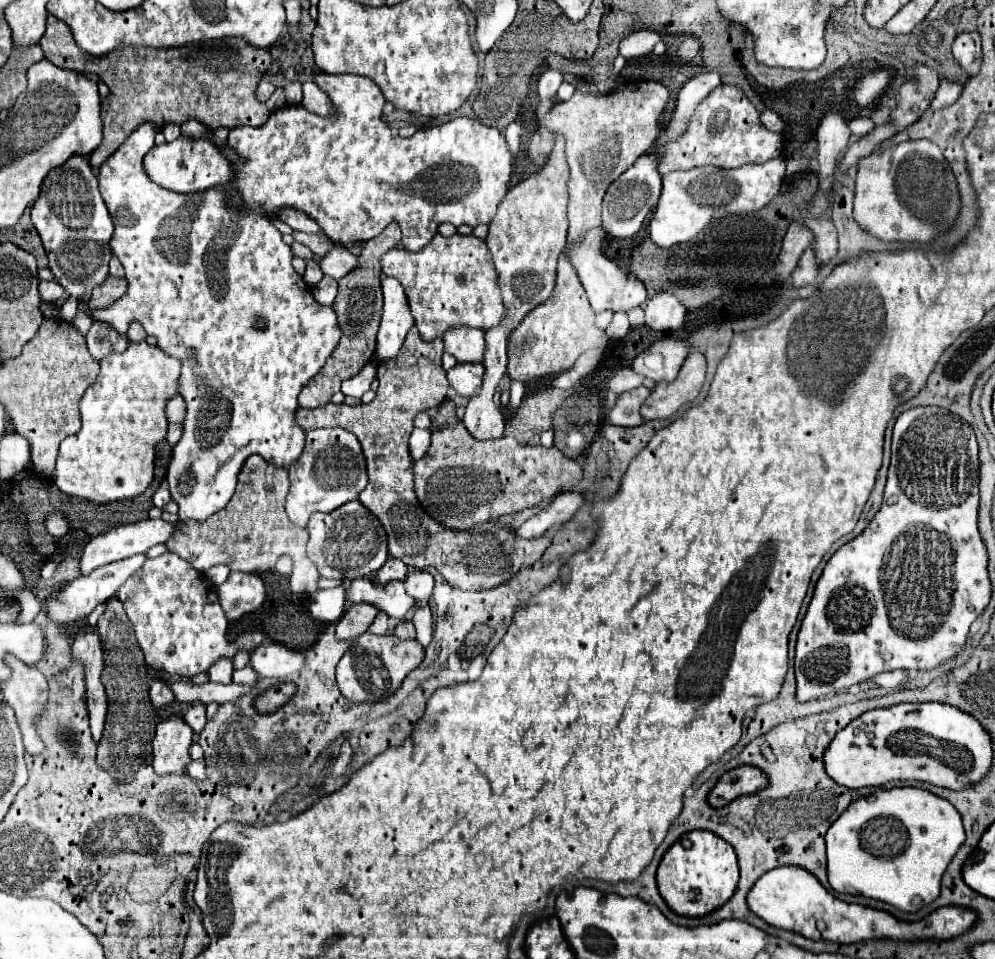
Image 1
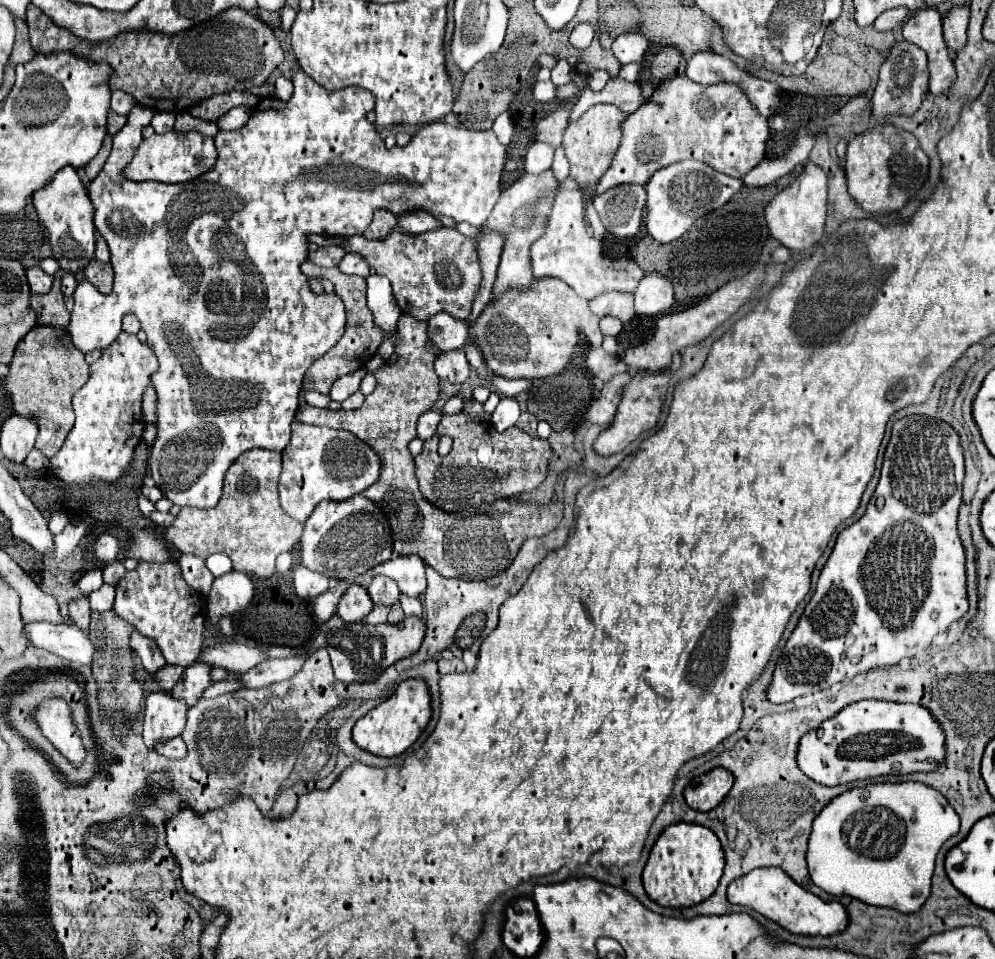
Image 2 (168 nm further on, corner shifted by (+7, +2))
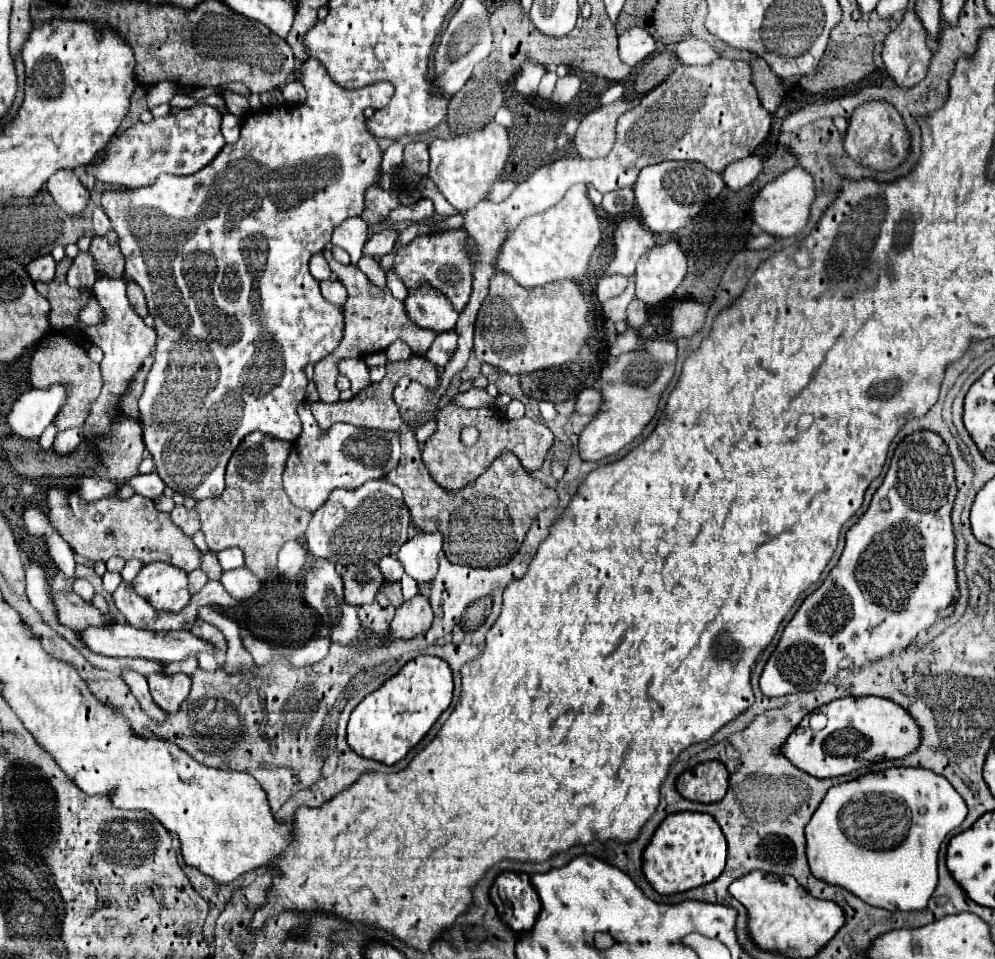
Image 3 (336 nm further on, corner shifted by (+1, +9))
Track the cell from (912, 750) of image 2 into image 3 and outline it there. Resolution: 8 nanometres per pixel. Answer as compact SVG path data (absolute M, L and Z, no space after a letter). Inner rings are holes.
M844 697L836 699L818 709L828 717L828 725L822 731L810 727L810 717L806 717L800 727L788 737L784 745L784 755L802 771L826 779L848 775L856 769L880 763L884 759L894 761L912 755L922 741L922 729L914 717L904 711L902 705L892 703L882 697Z

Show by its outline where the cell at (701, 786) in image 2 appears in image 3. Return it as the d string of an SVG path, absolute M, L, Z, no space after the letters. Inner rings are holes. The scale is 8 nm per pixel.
M706 761L690 771L684 771L678 779L678 791L684 799L698 803L716 803L728 791L728 769L720 761Z

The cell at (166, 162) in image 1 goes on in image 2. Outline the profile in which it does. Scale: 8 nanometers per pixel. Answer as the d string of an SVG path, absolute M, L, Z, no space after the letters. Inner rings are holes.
M196 130L180 134L180 132L166 132L166 134L152 134L150 138L144 138L140 146L134 152L134 158L130 164L124 168L124 178L134 180L134 182L144 182L144 180L156 180L156 182L168 182L168 184L178 184L178 182L188 182L204 174L206 170L212 168L216 162L216 146L214 138L204 136Z

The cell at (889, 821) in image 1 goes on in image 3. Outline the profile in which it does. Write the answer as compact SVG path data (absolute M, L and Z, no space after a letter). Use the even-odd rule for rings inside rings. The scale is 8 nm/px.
M892 767L892 769L886 769L886 771L880 771L880 773L868 773L860 779L854 779L854 781L848 781L848 783L842 783L842 785L836 785L832 787L826 797L822 799L820 807L816 809L816 813L812 815L810 823L806 825L806 843L808 843L808 863L810 863L810 871L816 879L822 879L830 885L838 885L838 887L844 887L848 889L850 893L854 893L856 897L860 897L862 901L874 905L874 907L882 907L882 909L888 909L888 911L894 911L894 909L900 909L900 911L916 911L916 909L924 909L928 905L928 899L930 895L934 893L936 889L936 883L938 883L938 873L936 873L936 859L938 859L938 849L944 841L944 837L956 829L964 819L966 819L966 803L964 799L958 795L958 791L948 783L946 777L940 777L936 775L934 771L928 771L928 769L918 769L918 767Z

